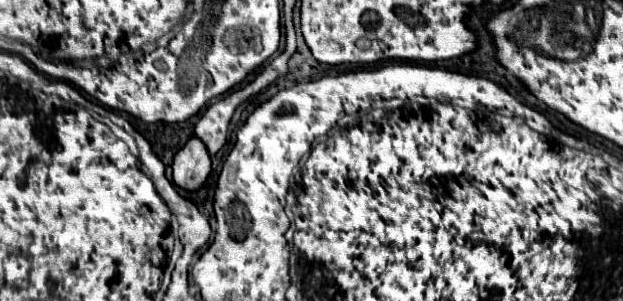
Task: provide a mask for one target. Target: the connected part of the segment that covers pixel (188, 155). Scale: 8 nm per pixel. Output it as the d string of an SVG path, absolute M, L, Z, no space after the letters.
M193 136L175 154L171 168L173 168L173 182L187 192L195 192L205 184L211 172L211 158L205 152L203 144Z

